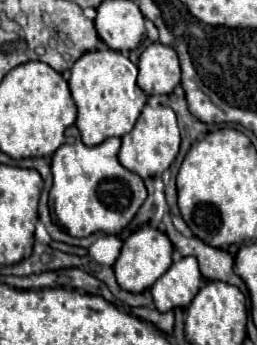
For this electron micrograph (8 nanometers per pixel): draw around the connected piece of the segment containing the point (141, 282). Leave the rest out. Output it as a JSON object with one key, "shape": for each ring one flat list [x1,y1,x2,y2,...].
{"shape":[[142,225,136,233,132,233,124,241,122,253,120,253,118,261,114,263,114,273,116,273,120,287,124,287,124,291,142,293,142,291,150,289,154,285,154,281,168,271,170,265,172,265,172,243,170,243,170,239,162,231,158,231,150,225]]}

